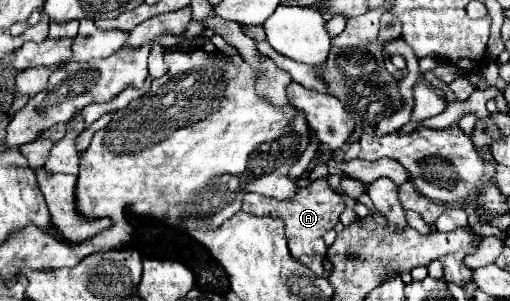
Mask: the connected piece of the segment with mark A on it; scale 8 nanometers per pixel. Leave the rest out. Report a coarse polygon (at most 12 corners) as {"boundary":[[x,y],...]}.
{"boundary":[[326,178],[290,200],[248,194],[242,210],[284,220],[288,248],[324,276],[322,236],[344,200]]}

